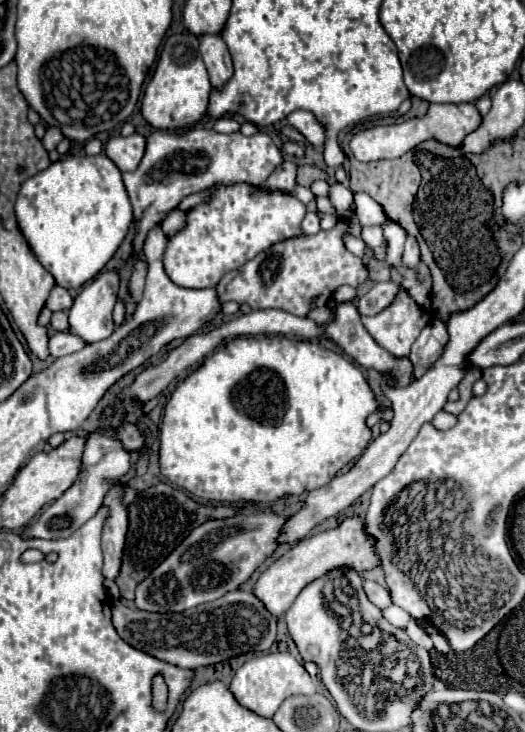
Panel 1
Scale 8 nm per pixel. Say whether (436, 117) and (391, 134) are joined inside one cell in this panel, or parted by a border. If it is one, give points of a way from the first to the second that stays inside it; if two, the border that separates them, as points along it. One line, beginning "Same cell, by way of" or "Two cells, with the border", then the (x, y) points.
Same cell, by way of (421, 129)

